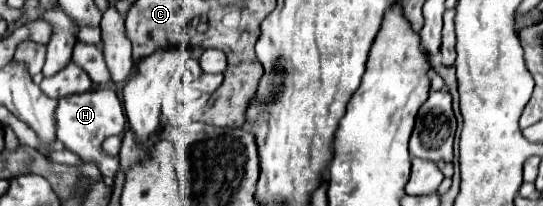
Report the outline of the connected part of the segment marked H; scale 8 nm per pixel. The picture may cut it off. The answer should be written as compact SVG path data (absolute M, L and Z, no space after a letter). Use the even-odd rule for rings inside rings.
M94 89L80 95L68 95L58 101L56 107L56 135L66 149L78 153L82 161L96 161L102 175L112 177L118 171L118 159L108 157L102 151L102 141L110 135L120 135L126 129L126 113L122 101L114 89Z

